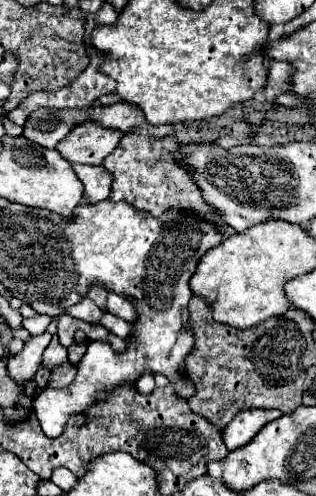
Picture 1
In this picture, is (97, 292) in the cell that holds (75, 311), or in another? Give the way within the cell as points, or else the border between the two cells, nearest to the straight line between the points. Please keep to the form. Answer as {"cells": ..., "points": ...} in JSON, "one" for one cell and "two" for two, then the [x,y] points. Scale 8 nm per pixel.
{"cells":"two","points":[[88,298],[92,299],[92,301],[96,303],[98,307],[100,307],[100,309],[105,310]]}

